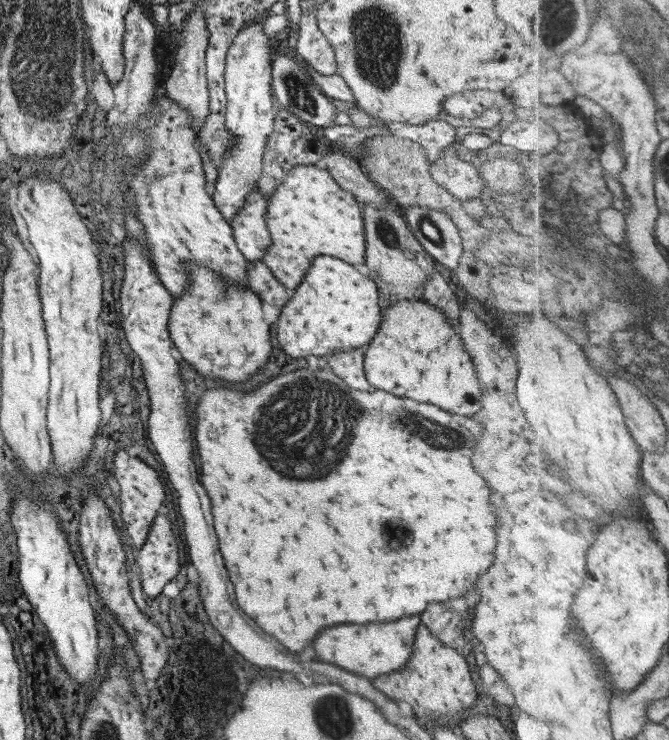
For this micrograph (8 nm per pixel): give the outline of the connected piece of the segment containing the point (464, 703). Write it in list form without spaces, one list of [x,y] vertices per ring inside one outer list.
[[[420,623],[414,635],[413,651],[405,667],[398,672],[380,675],[371,679],[371,684],[384,692],[392,700],[402,700],[416,709],[426,710],[444,716],[445,721],[454,721],[451,716],[476,705],[474,681],[477,677],[471,673],[471,665],[463,653],[446,646],[438,637]]]

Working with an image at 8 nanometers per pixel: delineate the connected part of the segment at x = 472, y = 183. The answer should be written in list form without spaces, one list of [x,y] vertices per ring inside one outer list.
[[[454,145],[447,146],[443,153],[430,165],[434,182],[437,182],[442,188],[445,188],[452,196],[455,196],[460,202],[468,198],[481,198],[483,188],[486,187],[485,181],[480,177],[479,170],[468,159],[462,157]]]

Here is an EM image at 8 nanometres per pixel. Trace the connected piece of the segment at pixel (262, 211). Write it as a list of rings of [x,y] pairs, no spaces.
[[[256,184],[256,189],[252,189],[249,195],[245,198],[244,206],[241,211],[232,219],[231,227],[233,228],[233,237],[236,246],[240,249],[240,252],[247,258],[248,261],[262,261],[265,252],[270,246],[270,232],[268,232],[268,227],[266,227],[266,198],[258,190]]]

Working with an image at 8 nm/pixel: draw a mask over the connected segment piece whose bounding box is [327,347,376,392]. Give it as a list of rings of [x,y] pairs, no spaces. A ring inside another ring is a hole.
[[[365,347],[336,351],[327,357],[328,367],[331,368],[344,382],[354,390],[374,391],[376,388],[366,378],[363,360]]]

